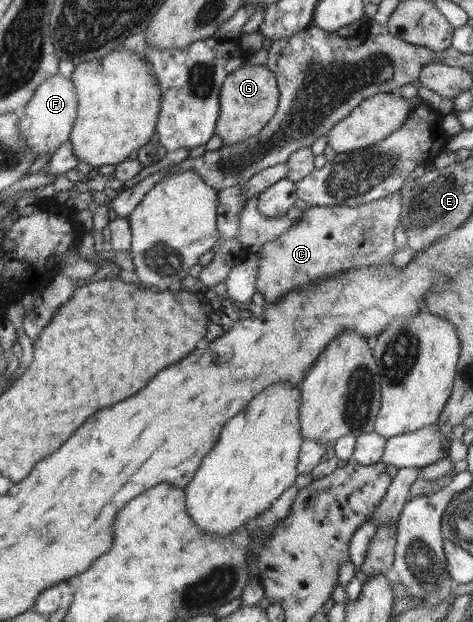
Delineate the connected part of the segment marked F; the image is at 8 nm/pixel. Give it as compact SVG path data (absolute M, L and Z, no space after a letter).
M60 73L49 76L36 87L32 98L21 110L22 118L19 119L19 135L35 154L35 158L39 154L53 153L61 144L69 140L78 109L76 87L69 78L65 78Z

